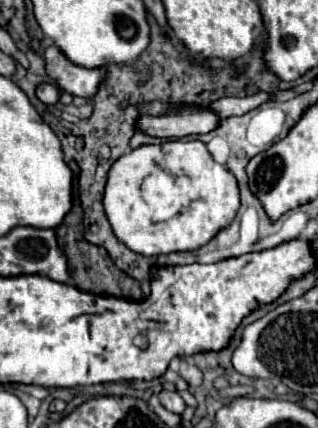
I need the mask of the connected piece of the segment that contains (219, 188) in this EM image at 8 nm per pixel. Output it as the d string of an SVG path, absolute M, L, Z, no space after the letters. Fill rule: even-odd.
M168 139L160 145L144 145L122 155L108 171L104 211L114 235L134 253L156 257L204 247L220 229L228 227L240 207L236 177L212 159L198 139Z

